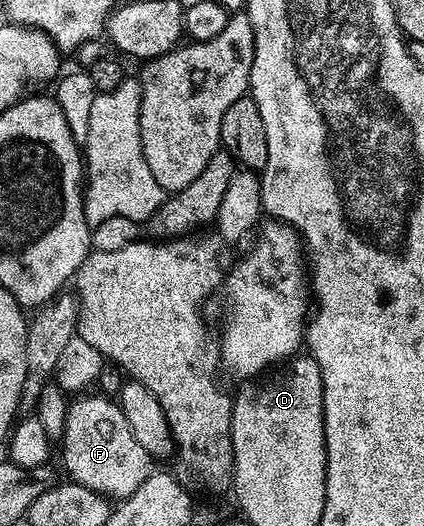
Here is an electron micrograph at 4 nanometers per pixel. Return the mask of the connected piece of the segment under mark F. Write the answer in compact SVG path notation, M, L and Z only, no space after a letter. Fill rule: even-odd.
M80 396L80 398L71 403L68 407L68 415L66 416L66 428L64 429L64 437L62 439L62 447L64 446L64 470L71 481L82 484L86 488L90 488L94 492L104 495L109 500L123 500L129 498L134 491L140 487L142 480L146 480L154 473L154 459L152 455L146 452L146 448L142 448L142 444L138 444L138 439L134 437L134 432L130 432L130 424L126 424L126 416L120 411L119 405L111 397L99 396L100 398L84 398L88 396Z

